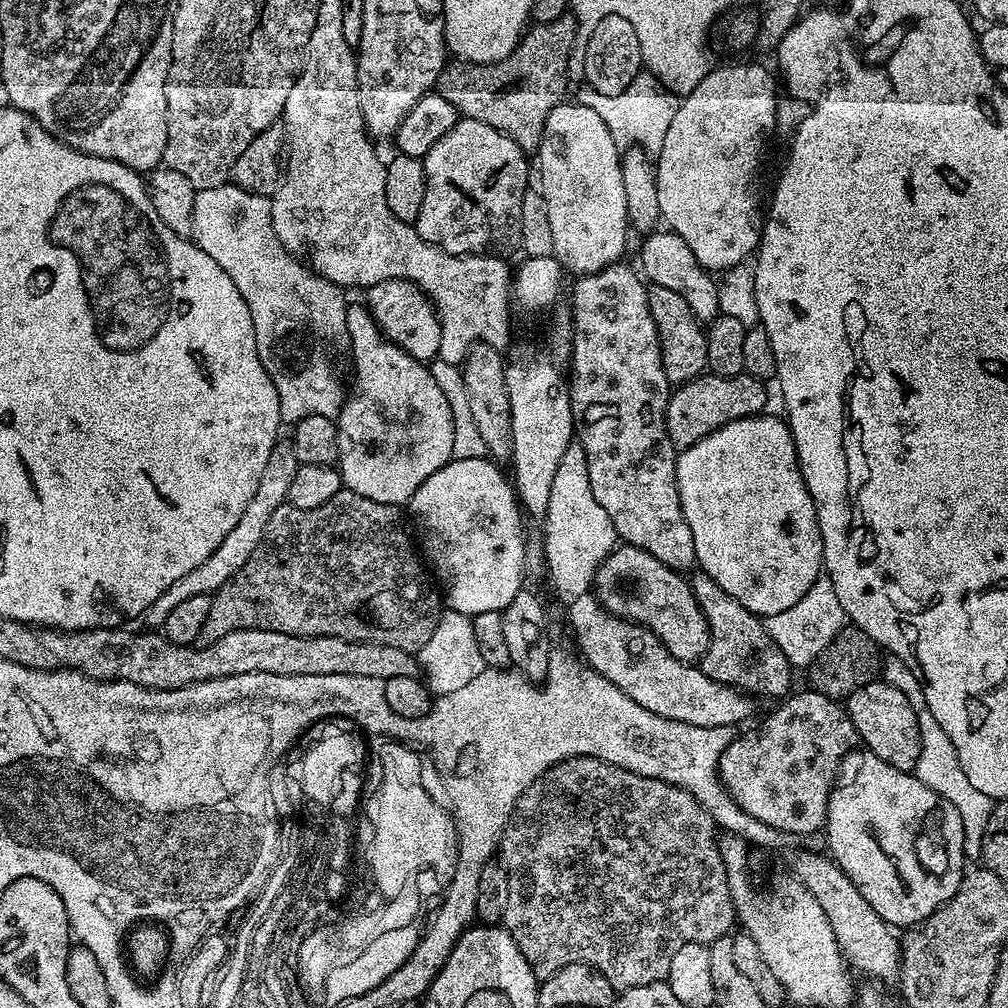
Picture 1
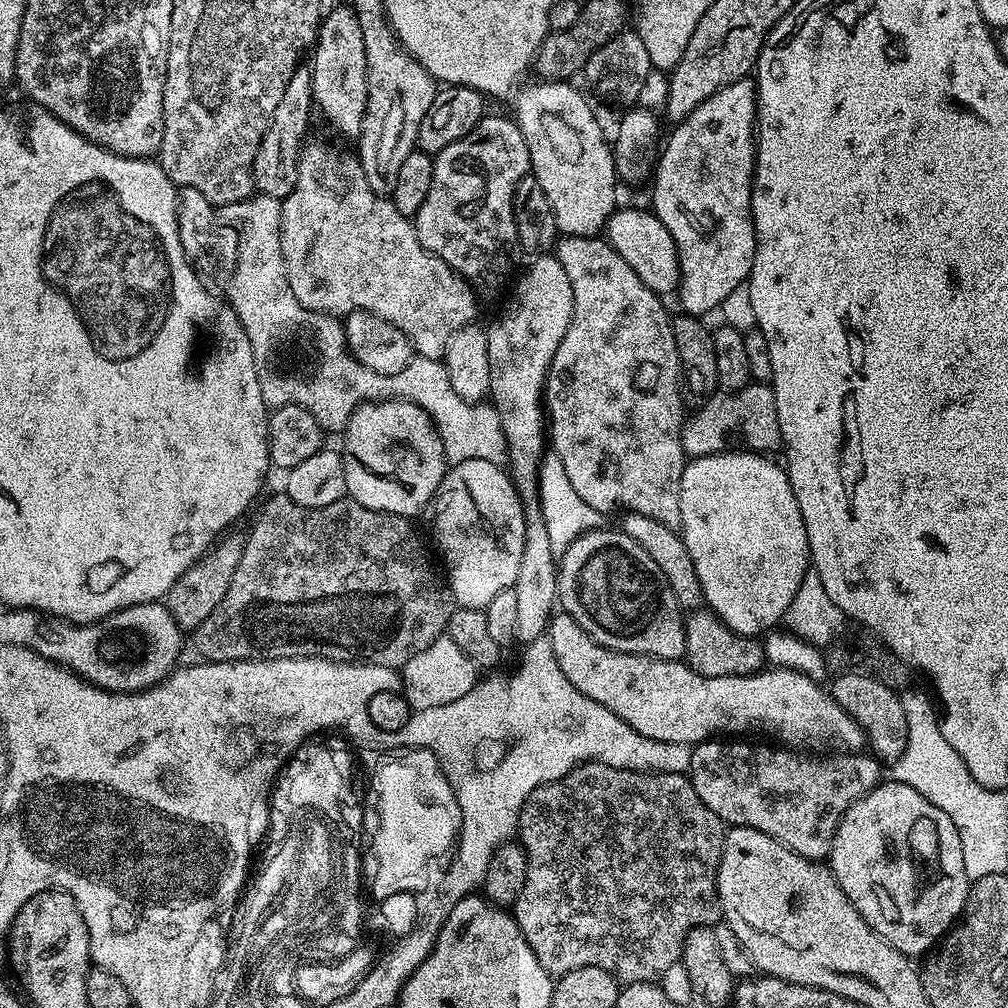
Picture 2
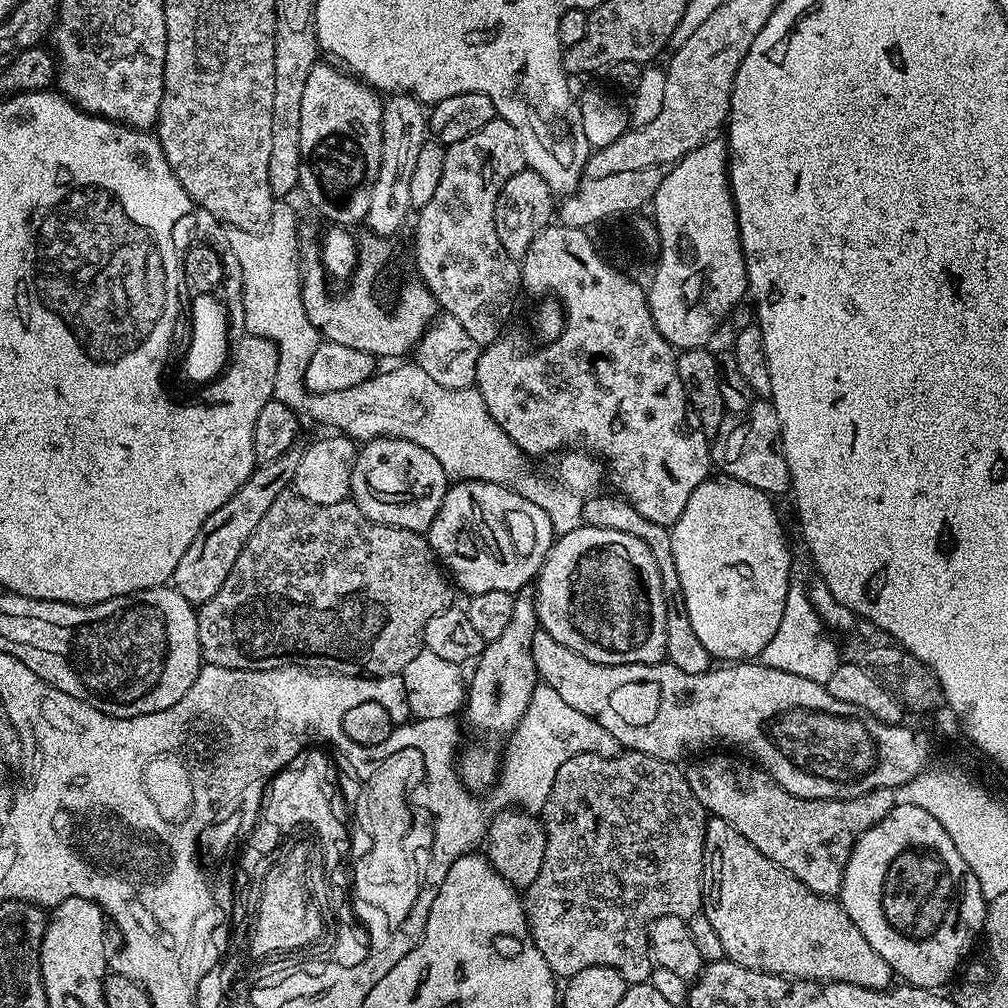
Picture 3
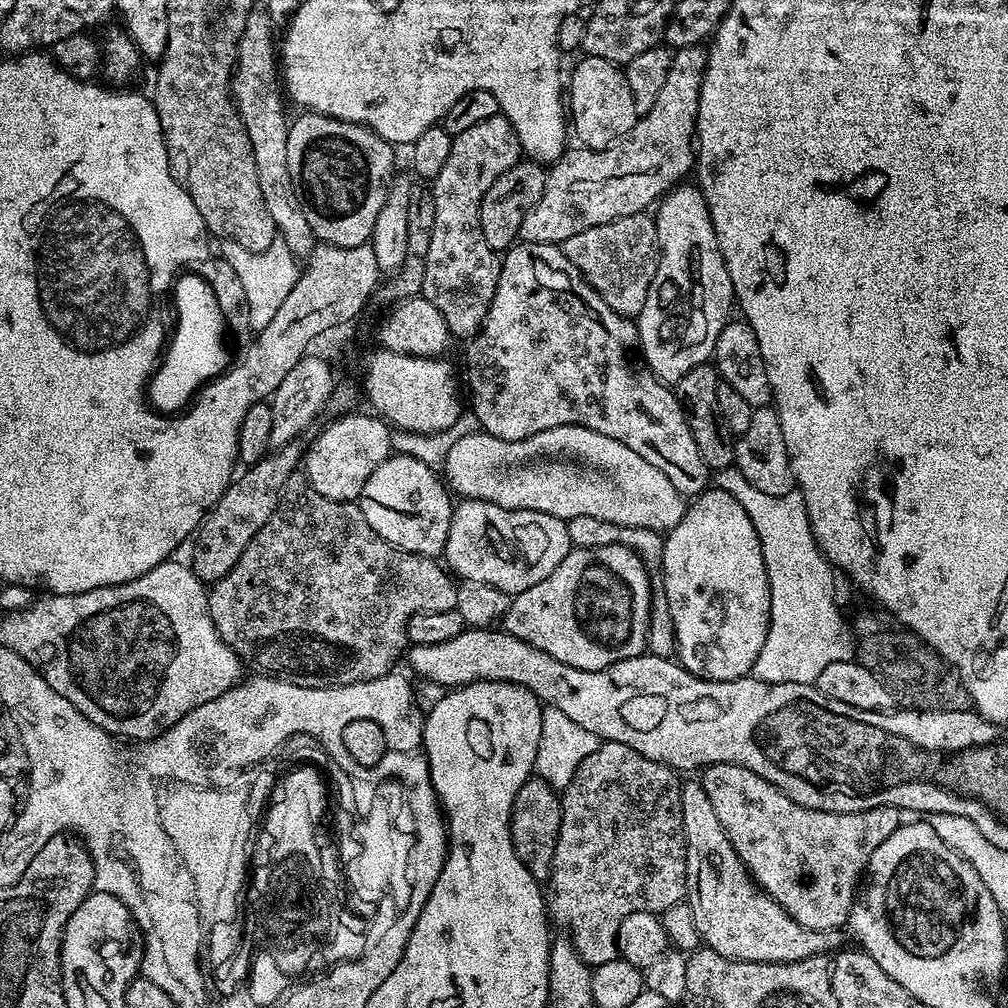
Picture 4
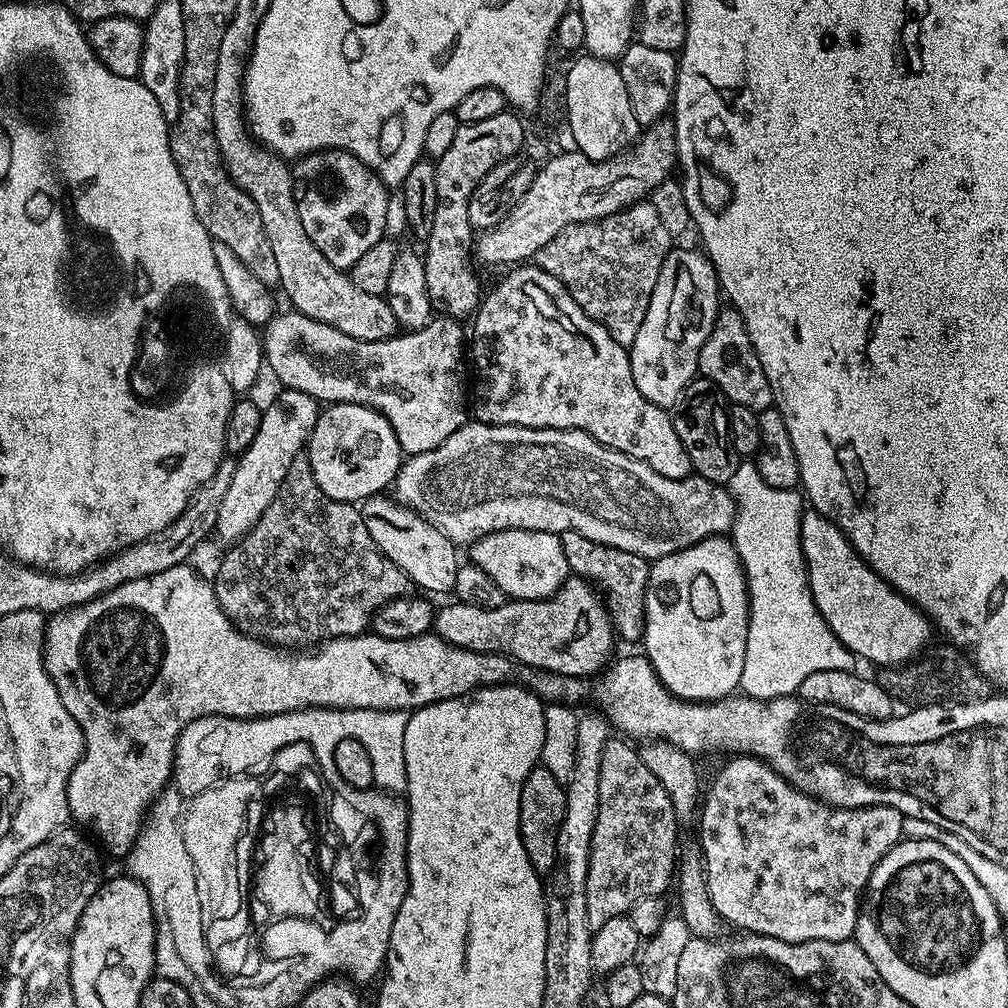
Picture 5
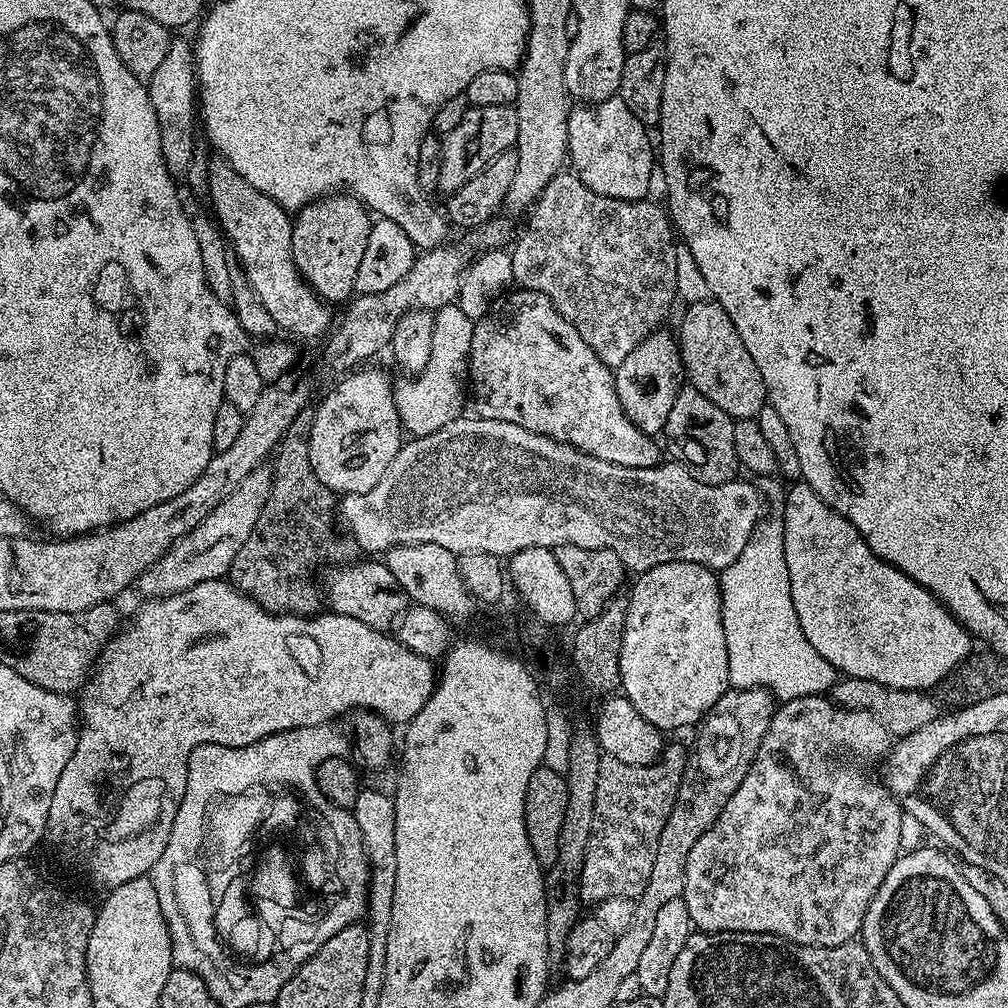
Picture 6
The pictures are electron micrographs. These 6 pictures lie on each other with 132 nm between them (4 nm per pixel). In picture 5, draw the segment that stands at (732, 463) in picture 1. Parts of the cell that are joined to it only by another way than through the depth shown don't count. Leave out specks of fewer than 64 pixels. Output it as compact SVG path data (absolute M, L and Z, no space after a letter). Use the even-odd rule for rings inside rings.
M727 535L711 536L702 542L683 548L681 552L666 554L662 558L651 561L648 570L648 585L644 595L644 634L642 637L643 655L648 657L650 666L658 678L678 698L707 702L723 700L725 696L733 695L739 689L742 678L742 666L746 663L746 630L748 629L748 583L744 577L744 568L740 564L740 556Z

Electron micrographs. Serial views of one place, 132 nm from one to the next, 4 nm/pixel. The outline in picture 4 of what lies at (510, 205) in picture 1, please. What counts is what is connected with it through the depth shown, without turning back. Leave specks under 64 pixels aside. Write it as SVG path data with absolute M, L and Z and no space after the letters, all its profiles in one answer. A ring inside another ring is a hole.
M502 114L494 118L486 118L486 122L478 122L478 126L470 126L470 130L462 130L462 134L452 137L450 154L430 187L434 194L434 230L430 234L430 250L426 254L426 274L422 282L422 295L434 306L438 306L438 314L446 318L446 326L453 337L471 338L477 336L488 316L490 306L494 302L494 290L500 277L501 257L490 246L486 246L486 238L482 238L482 198L486 198L486 190L506 174L514 165L520 163L522 149L518 142L518 134L514 126Z

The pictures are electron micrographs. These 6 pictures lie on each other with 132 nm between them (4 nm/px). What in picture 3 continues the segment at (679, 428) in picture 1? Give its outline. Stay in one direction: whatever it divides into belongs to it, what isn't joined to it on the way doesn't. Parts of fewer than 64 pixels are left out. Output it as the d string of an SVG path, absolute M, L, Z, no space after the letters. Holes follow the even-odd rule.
M764 398L757 399L742 414L729 415L710 440L712 463L725 476L746 482L766 495L779 498L792 487L782 446L782 426L774 406Z

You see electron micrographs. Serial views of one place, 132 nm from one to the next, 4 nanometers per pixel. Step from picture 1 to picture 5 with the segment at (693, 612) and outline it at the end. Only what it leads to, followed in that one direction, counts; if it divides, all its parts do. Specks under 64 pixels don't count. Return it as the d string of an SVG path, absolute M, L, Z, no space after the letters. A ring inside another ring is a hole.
M569 578L553 596L548 596L544 600L513 600L509 598L506 603L497 608L470 606L459 602L451 603L445 608L442 606L436 608L434 632L448 644L459 648L511 656L516 663L525 664L527 668L541 668L544 672L581 678L589 678L588 676L594 675L596 671L599 673L613 659L614 625L612 618L601 593L589 581Z

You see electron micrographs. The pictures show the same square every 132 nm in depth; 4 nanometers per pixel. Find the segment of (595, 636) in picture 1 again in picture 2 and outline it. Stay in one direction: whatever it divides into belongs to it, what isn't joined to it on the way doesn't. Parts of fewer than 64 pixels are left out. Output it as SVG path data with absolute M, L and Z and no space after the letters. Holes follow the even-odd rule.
M563 614L549 619L546 635L562 674L566 674L574 687L586 698L618 714L622 722L646 738L695 746L713 738L736 738L739 732L761 732L772 739L769 741L792 750L832 747L837 748L835 751L840 754L856 754L865 747L864 731L858 722L827 691L824 693L817 681L794 670L772 668L749 676L700 676L680 660L656 660L652 656L631 656L628 652L612 652L603 648L586 634L586 630L576 626L574 618Z

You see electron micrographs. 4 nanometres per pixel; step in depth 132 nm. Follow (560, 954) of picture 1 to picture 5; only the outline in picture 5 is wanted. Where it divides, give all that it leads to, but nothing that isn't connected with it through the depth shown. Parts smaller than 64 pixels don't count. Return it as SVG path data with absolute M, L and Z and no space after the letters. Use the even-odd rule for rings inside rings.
M610 738L606 742L606 750L602 750L602 770L600 771L600 781L598 782L598 818L594 822L594 834L590 842L590 866L586 874L586 918L588 919L589 928L593 930L600 928L602 922L610 922L610 918L628 914L640 899L650 898L651 896L663 897L668 883L671 880L673 883L674 873L678 868L678 847L676 848L678 821L674 806L666 794L666 786L662 786L662 782L658 782L658 778L654 778L654 774L650 774L650 770L646 770L646 766L642 766L642 758L639 751L635 747L631 748L627 743L631 744L624 738Z

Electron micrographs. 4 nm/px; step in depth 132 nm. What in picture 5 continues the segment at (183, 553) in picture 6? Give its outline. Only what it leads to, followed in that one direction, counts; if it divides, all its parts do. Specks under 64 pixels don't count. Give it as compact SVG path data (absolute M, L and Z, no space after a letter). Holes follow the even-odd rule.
M290 388L280 390L276 401L263 409L258 434L248 449L239 453L234 478L230 478L230 490L226 490L226 498L222 498L222 507L218 509L214 536L224 546L231 546L242 539L258 518L262 518L266 506L274 502L274 494L278 494L278 486L282 486L282 478L286 478L290 462L305 451L321 411L321 405L310 394Z

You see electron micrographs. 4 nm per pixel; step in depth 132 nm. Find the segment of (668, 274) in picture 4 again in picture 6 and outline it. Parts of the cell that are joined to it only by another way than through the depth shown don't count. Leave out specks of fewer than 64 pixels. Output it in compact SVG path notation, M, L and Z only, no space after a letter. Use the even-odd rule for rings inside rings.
M664 330L653 332L637 348L630 350L630 354L626 354L626 362L615 365L614 375L618 402L630 422L634 422L634 426L638 426L643 432L663 433L666 418L670 418L670 406L674 406L674 398L681 383L679 380L682 380L677 341L673 337L671 340Z

